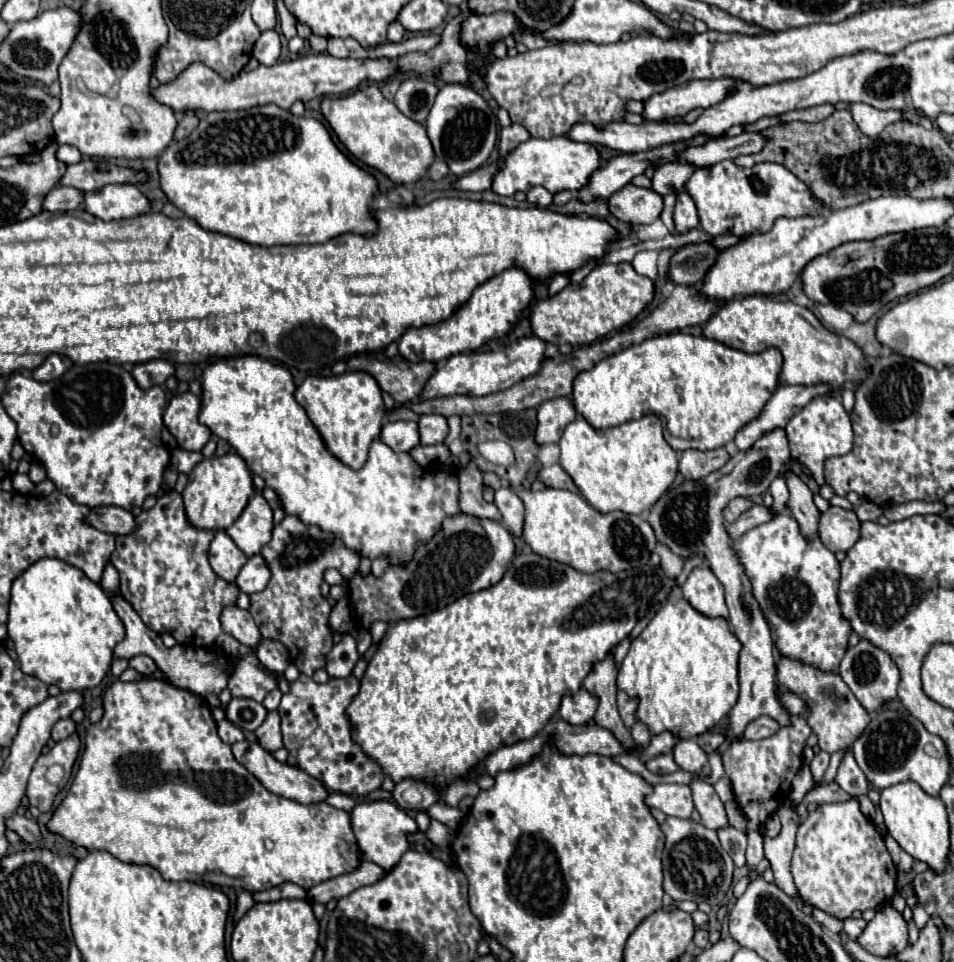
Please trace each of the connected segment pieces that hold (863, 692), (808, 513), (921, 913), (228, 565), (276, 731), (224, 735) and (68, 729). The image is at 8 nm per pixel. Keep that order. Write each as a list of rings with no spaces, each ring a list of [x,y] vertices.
[[[859,640],[857,646],[851,646],[847,650],[847,654],[841,660],[839,676],[851,688],[851,692],[857,696],[857,700],[861,700],[861,704],[865,706],[867,712],[873,712],[873,710],[879,712],[885,708],[887,700],[897,698],[899,668],[885,650],[873,646],[869,640]]]
[[[783,472],[789,488],[789,500],[787,500],[787,510],[791,516],[799,522],[803,536],[813,536],[817,532],[817,522],[821,512],[817,510],[813,502],[813,492],[807,488],[807,484],[793,472]]]
[[[913,892],[909,894],[909,898],[907,898],[907,904],[909,904],[909,906],[911,906],[911,910],[913,910],[913,920],[915,920],[917,928],[921,930],[921,928],[927,924],[927,920],[929,920],[927,912],[925,912],[925,910],[923,910],[923,906],[919,904],[919,900],[913,896]]]
[[[217,530],[209,548],[209,564],[217,576],[227,582],[235,582],[239,570],[247,562],[247,556],[235,546],[225,530]]]
[[[269,712],[265,722],[255,730],[257,742],[263,750],[267,752],[277,752],[279,748],[283,748],[283,740],[281,740],[281,718],[277,712]]]
[[[221,720],[221,722],[219,722],[219,738],[221,738],[225,744],[235,744],[235,742],[245,740],[245,734],[243,734],[241,728],[233,726],[229,720]]]
[[[63,718],[63,720],[59,720],[59,722],[53,726],[51,738],[53,738],[55,742],[59,742],[59,740],[65,740],[67,736],[71,736],[73,732],[75,732],[75,722],[73,722],[71,718]]]

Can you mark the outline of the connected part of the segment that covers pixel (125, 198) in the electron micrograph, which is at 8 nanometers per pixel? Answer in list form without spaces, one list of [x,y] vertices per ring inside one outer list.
[[[125,184],[125,186],[105,186],[97,192],[85,192],[83,206],[87,212],[101,220],[121,220],[121,218],[135,218],[149,212],[151,204],[139,188]]]

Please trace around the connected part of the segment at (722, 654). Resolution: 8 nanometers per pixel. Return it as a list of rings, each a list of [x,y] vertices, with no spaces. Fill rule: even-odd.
[[[677,594],[669,598],[653,616],[653,620],[645,626],[645,630],[637,638],[633,638],[631,648],[619,668],[617,688],[627,692],[629,696],[639,698],[637,720],[645,722],[651,734],[665,732],[665,728],[681,728],[687,738],[695,738],[705,732],[709,724],[717,724],[717,720],[723,720],[737,702],[739,650],[741,642],[729,630],[729,622],[725,618],[703,616],[683,596]]]

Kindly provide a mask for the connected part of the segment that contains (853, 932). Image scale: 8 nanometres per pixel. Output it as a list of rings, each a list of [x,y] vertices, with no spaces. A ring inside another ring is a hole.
[[[847,918],[843,930],[849,934],[849,938],[855,940],[857,936],[861,936],[861,932],[863,932],[865,926],[867,926],[867,922],[863,918]]]

